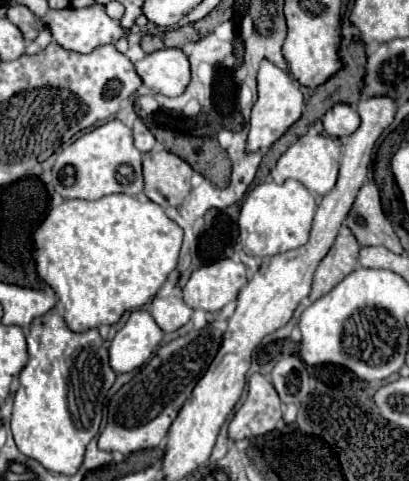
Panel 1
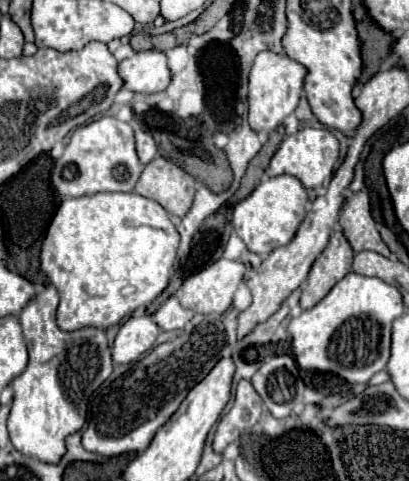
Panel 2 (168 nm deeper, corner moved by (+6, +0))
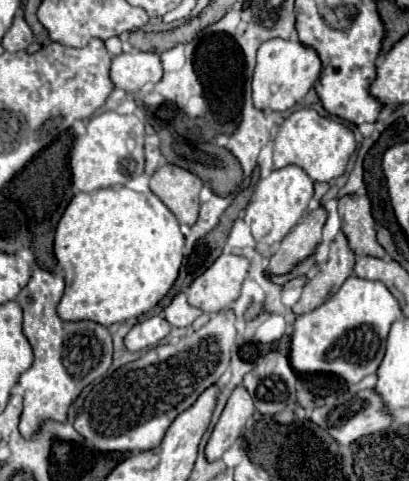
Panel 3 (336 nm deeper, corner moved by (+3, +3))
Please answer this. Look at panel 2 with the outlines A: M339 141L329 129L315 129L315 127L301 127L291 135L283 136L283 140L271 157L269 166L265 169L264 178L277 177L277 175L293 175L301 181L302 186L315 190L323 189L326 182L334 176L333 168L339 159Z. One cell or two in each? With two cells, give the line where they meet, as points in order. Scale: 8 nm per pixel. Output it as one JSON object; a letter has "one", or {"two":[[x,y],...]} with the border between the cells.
{"A":"one"}

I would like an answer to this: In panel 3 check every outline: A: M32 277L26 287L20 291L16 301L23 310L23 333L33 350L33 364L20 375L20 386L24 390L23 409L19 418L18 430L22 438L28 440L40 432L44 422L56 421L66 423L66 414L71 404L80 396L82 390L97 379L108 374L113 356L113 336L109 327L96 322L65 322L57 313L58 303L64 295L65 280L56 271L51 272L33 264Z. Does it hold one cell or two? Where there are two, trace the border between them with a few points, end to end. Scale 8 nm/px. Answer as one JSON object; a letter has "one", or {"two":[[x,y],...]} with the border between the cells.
{"A":"one"}

